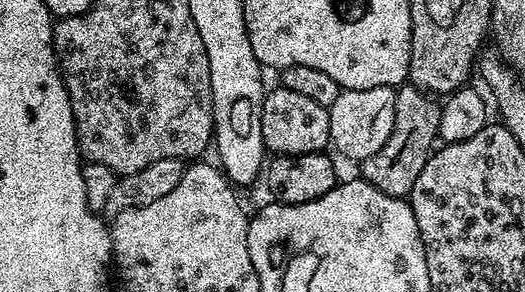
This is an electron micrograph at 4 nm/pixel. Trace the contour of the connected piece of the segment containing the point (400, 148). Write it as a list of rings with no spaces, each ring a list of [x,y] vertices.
[[[407,82],[395,93],[395,121],[393,134],[389,134],[389,142],[377,150],[368,160],[362,161],[362,179],[367,180],[377,190],[390,196],[410,197],[413,182],[417,182],[421,170],[425,170],[425,162],[431,157],[439,140],[439,123],[441,122],[441,104],[434,95],[428,94],[414,84]]]

